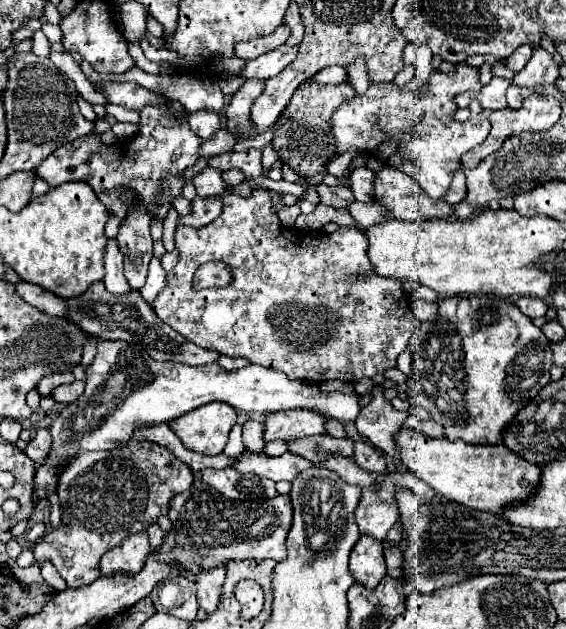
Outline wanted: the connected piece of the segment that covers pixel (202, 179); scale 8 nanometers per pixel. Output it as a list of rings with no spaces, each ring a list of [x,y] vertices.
[[[204,167],[200,173],[194,175],[192,179],[196,193],[200,197],[212,197],[212,195],[222,195],[224,193],[224,181],[222,181],[222,171],[214,167]]]

